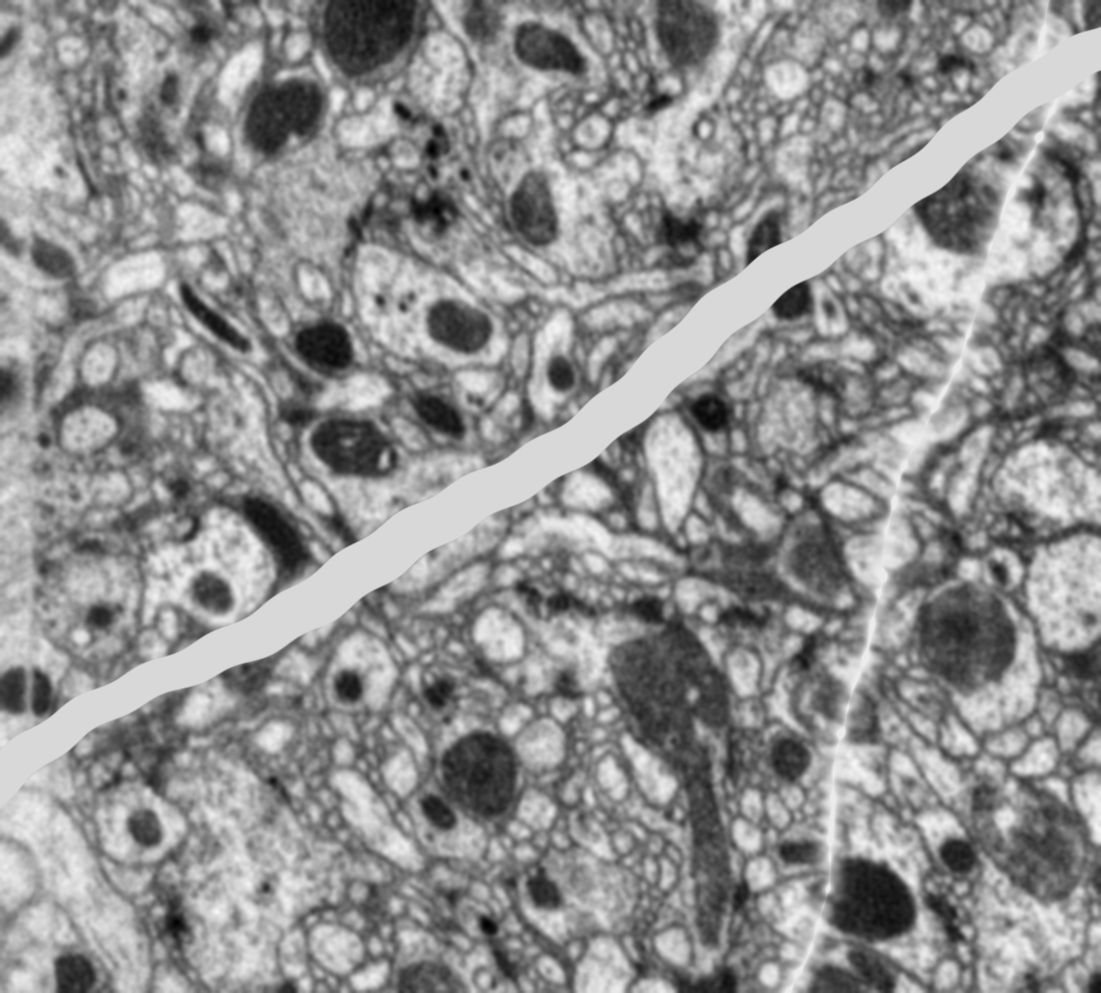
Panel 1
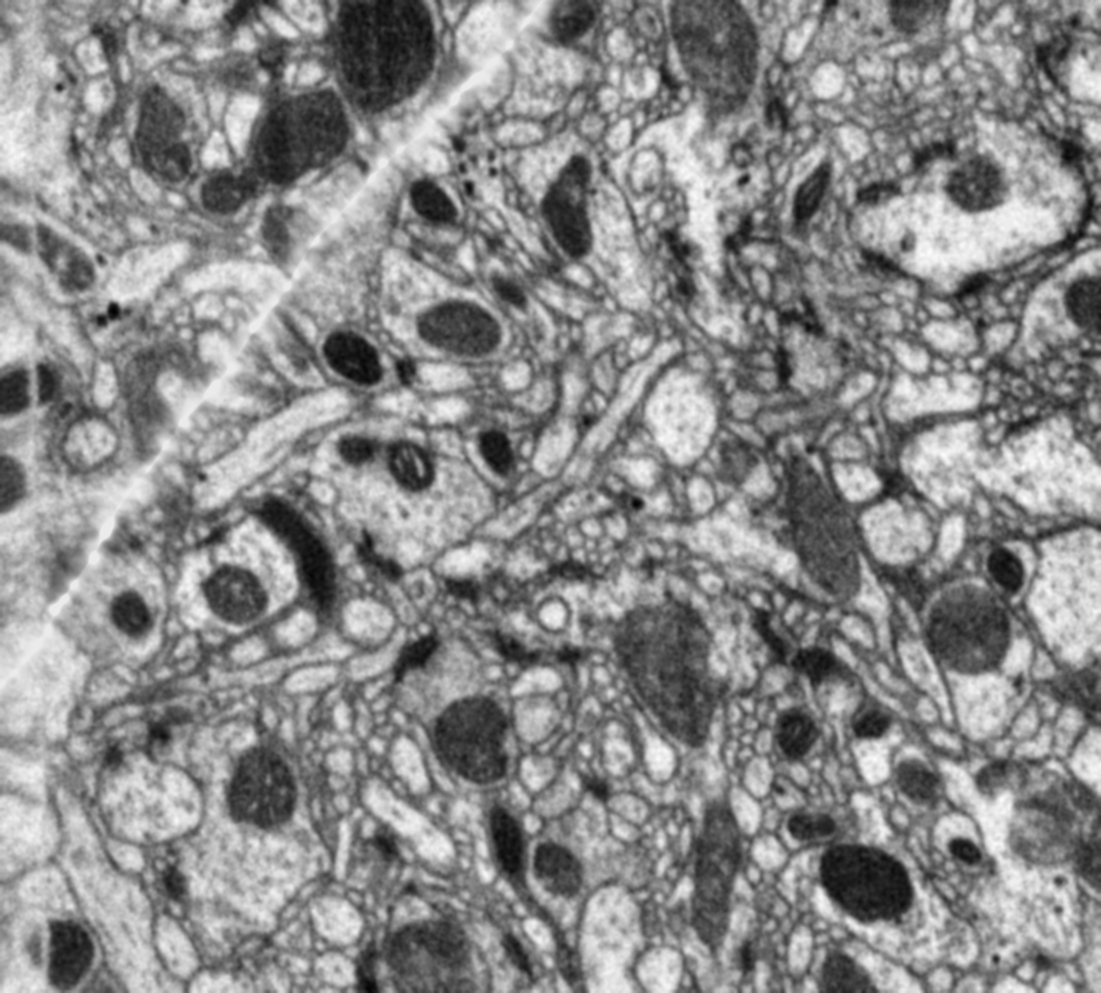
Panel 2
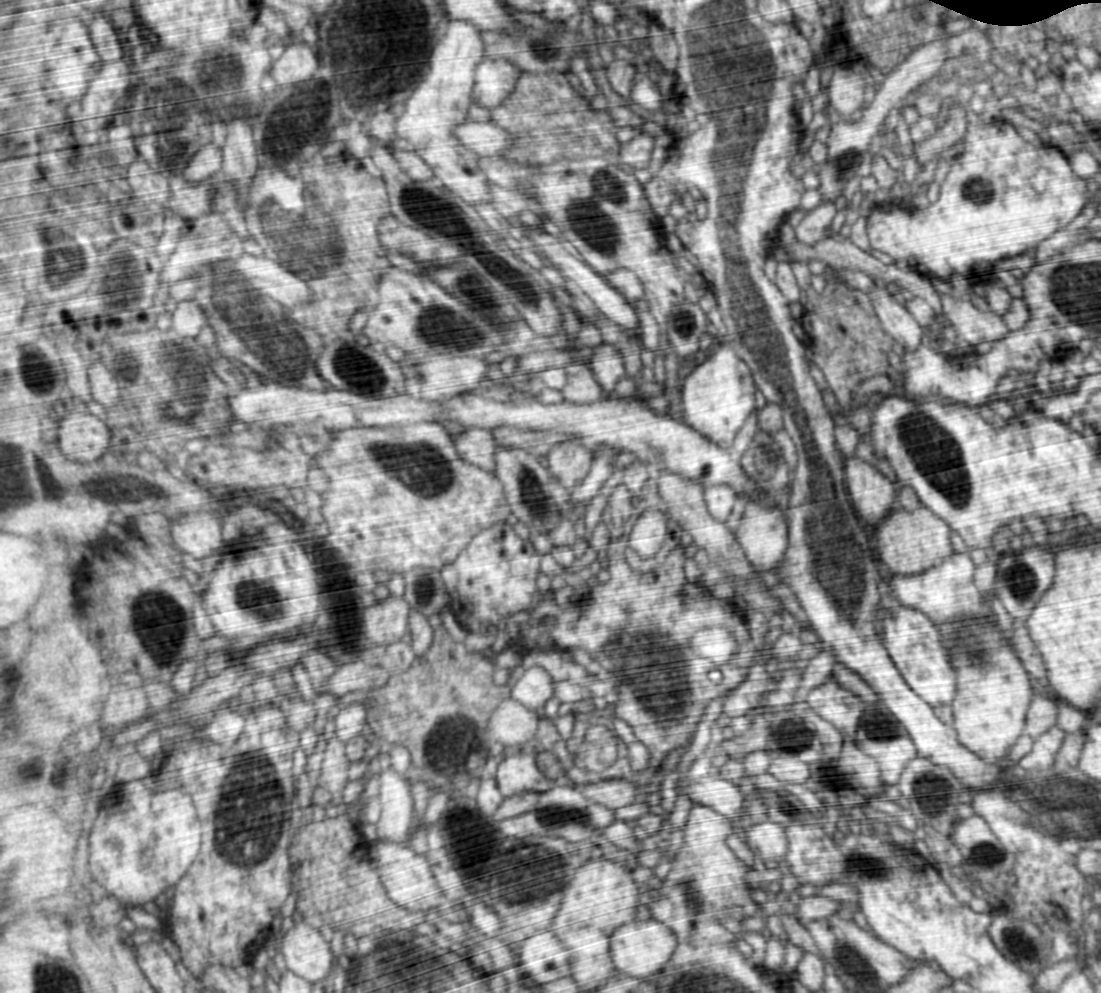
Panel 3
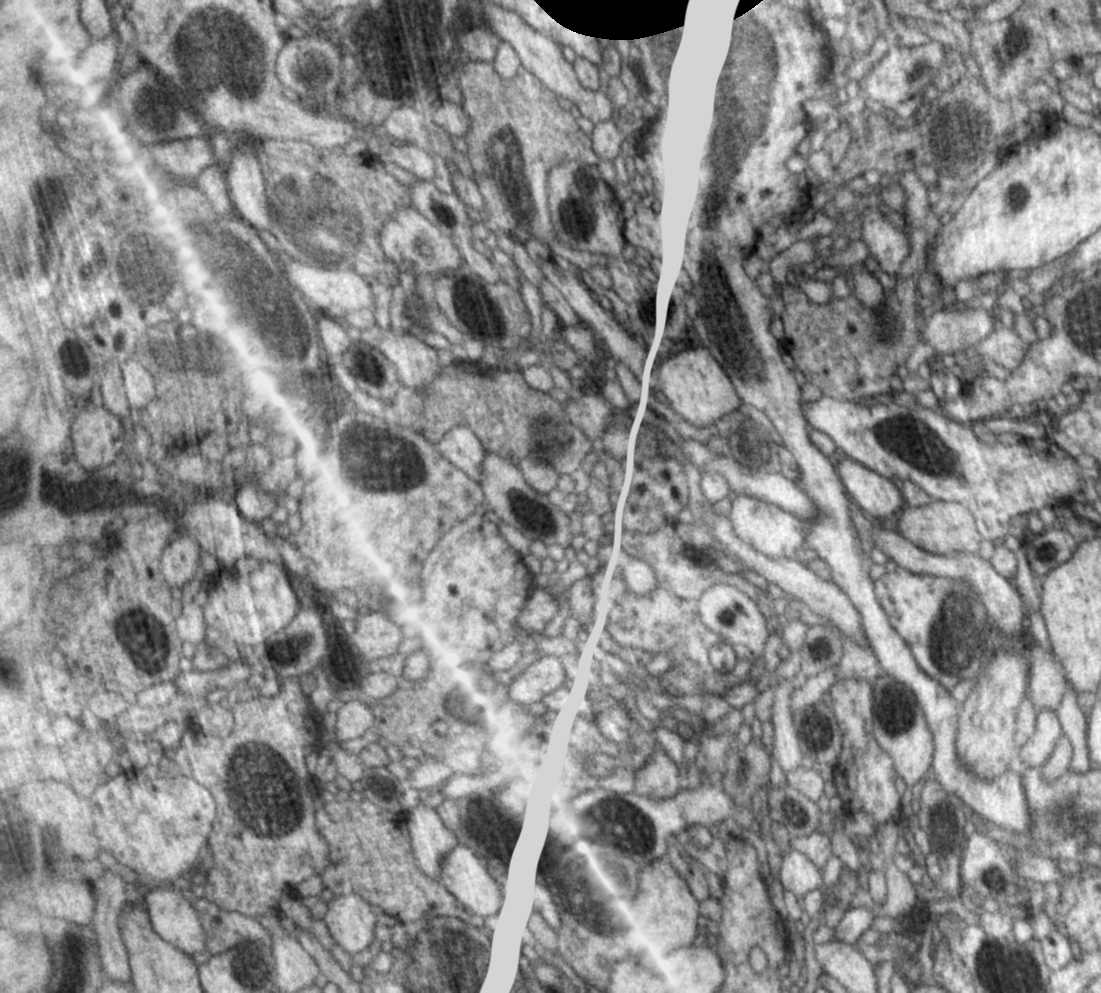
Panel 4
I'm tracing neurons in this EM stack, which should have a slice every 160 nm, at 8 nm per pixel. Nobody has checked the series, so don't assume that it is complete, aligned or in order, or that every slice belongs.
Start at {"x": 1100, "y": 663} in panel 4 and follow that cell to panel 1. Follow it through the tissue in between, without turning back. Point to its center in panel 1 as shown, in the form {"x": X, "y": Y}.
{"x": 1080, "y": 586}

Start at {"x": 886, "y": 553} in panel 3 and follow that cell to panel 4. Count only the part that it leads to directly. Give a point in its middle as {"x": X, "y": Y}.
{"x": 946, "y": 527}

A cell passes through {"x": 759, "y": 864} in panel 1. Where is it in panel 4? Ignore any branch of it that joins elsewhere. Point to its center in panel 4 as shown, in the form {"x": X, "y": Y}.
{"x": 797, "y": 873}

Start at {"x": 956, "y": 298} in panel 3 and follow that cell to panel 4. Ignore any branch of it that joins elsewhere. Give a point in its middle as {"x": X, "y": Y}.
{"x": 1003, "y": 347}

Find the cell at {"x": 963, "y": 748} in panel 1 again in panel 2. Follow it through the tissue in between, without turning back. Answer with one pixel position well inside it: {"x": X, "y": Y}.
{"x": 920, "y": 665}

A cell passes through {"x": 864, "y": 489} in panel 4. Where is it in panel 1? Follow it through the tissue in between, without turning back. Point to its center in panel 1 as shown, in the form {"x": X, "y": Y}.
{"x": 841, "y": 500}

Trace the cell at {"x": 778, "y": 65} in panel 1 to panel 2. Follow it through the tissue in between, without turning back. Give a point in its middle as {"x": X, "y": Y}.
{"x": 828, "y": 82}

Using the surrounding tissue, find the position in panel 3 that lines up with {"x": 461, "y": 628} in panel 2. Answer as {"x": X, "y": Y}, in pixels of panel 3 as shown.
{"x": 456, "y": 637}

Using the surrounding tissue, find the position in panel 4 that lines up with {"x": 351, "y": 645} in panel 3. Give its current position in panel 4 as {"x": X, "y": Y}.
{"x": 328, "y": 662}

